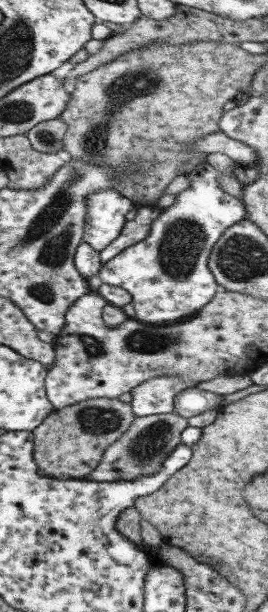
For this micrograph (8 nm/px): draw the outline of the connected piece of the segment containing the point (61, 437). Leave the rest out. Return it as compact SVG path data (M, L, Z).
M93 398L54 410L32 431L37 469L53 478L85 479L99 465L106 449L129 429L135 418L132 405L118 398Z

